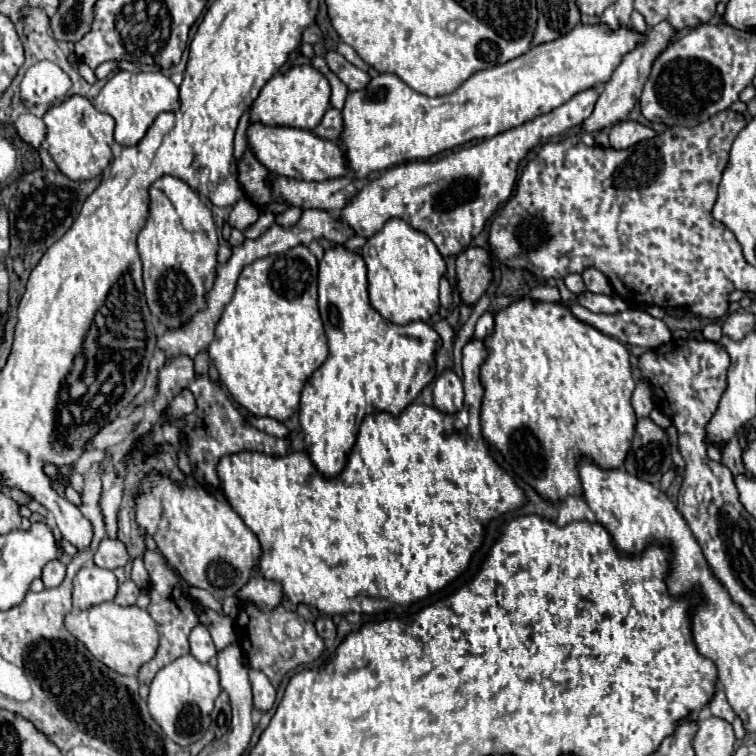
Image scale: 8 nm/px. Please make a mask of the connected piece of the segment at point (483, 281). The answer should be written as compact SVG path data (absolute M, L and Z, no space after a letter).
M468 247L456 257L456 281L462 303L474 305L492 279L490 257L482 247Z

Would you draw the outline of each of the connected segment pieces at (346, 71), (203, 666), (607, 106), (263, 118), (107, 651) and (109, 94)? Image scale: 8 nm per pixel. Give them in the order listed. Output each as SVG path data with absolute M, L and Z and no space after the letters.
M328 51L326 53L326 65L330 67L330 71L334 75L338 75L338 79L350 89L350 91L356 91L356 89L364 89L364 85L370 81L370 75L358 67L354 67L350 61L346 61L340 53L336 51Z
M192 655L178 657L170 665L162 667L154 681L150 683L148 709L154 721L162 727L162 731L180 747L196 743L210 725L210 713L214 709L214 701L220 695L220 675L210 663L200 663Z
M662 21L662 23L650 27L650 29L644 33L644 39L638 43L638 47L632 49L632 51L628 51L628 53L622 57L622 63L616 67L616 71L614 71L614 75L610 77L610 81L604 83L604 89L602 89L602 93L600 93L600 97L598 97L598 103L596 103L596 107L594 107L594 113L582 123L582 127L584 127L586 131L594 133L594 131L606 129L608 125L614 125L614 123L622 121L622 119L632 111L632 107L638 103L640 93L642 93L642 87L644 87L644 83L646 83L646 79L648 79L648 75L650 75L650 71L652 71L654 59L674 41L674 37L676 37L676 29L674 29L668 21Z
M310 65L290 67L286 73L276 73L260 91L258 99L252 103L250 121L260 121L264 125L286 125L298 129L314 129L324 113L330 109L330 83L324 73Z
M100 603L84 611L70 611L64 617L64 625L100 663L120 675L136 675L140 667L156 655L158 649L156 623L144 609L136 605L120 607L116 603Z
M118 71L100 89L98 97L94 99L94 107L98 111L114 117L114 121L116 121L114 139L122 147L134 147L142 141L148 127L154 123L156 115L160 115L164 111L178 111L180 109L180 95L178 95L178 87L164 73L144 73L142 71L142 73L132 75L128 71Z

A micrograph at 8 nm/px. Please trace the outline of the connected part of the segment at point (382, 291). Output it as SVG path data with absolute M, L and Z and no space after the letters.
M392 219L362 245L360 255L368 267L370 305L386 321L392 321L396 325L406 325L410 321L428 321L438 311L438 307L440 307L440 303L438 303L438 281L446 273L446 263L426 233L420 233L418 229L414 229L412 225L408 225L402 219Z

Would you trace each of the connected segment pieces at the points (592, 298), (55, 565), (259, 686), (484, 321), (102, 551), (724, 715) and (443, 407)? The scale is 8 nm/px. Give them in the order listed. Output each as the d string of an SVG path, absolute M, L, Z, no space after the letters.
M584 291L578 297L578 303L586 309L590 309L592 313L620 313L624 309L628 309L626 301L620 297L608 297L608 295L596 295L590 291Z
M50 561L50 563L46 563L44 569L42 569L44 587L46 587L46 589L58 587L58 585L64 581L64 575L66 575L66 567L64 567L60 561Z
M250 669L250 685L252 685L252 693L254 693L254 709L266 713L272 709L274 699L276 699L276 689L270 685L268 677L264 677L264 673Z
M484 313L480 319L478 319L478 323L476 323L476 329L474 329L474 337L478 339L478 341L482 341L486 335L490 335L492 333L492 313Z
M104 539L96 553L94 553L94 563L98 567L104 567L104 569L116 569L116 567L124 567L132 557L128 555L128 549L126 545L120 541L120 539Z
M718 689L718 693L714 695L714 699L710 701L710 705L708 705L708 707L710 707L712 715L716 715L716 717L720 717L720 719L728 721L728 723L734 723L736 715L734 715L732 707L728 705L728 701L726 701L726 695L724 695L724 691L722 691L722 689Z
M446 369L436 377L432 391L434 391L434 407L440 409L442 413L456 413L456 409L460 409L464 401L462 381L452 369Z

